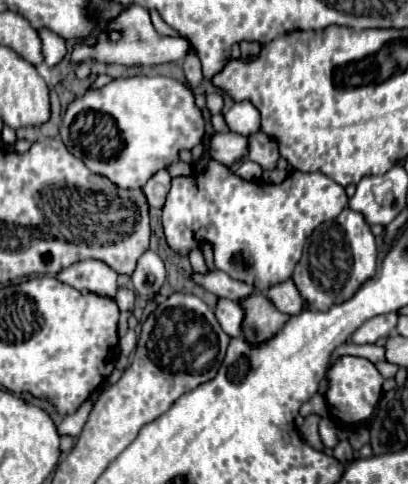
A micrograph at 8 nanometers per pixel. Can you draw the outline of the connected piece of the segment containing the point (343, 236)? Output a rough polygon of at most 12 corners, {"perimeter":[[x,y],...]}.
{"perimeter":[[345,207],[319,225],[293,283],[327,311],[375,277],[377,245]]}

